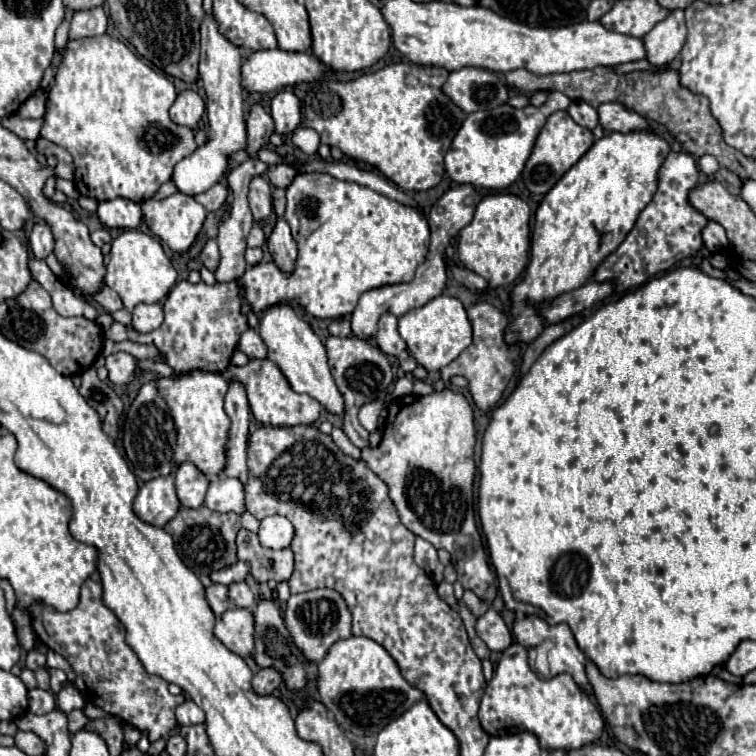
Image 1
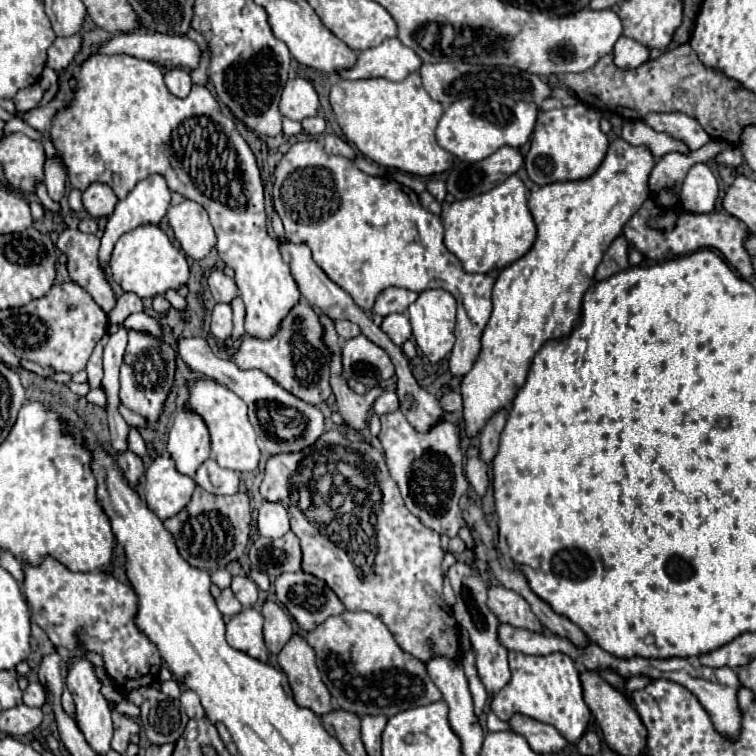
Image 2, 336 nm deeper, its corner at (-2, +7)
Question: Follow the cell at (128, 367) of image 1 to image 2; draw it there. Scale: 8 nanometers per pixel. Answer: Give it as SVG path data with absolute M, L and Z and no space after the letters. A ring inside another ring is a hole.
M140 332L128 334L128 348L124 354L124 364L120 368L120 400L132 412L144 416L150 422L156 422L164 400L172 388L176 372L176 352L154 336L142 336Z

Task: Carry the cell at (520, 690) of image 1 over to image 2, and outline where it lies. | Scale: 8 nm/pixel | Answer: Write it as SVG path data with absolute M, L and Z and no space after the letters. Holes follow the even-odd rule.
M508 652L508 660L512 678L496 696L492 696L490 710L504 722L508 722L514 714L524 714L558 728L568 742L580 740L592 714L584 702L582 682L574 660L562 652L554 652L550 656L524 656L520 652Z

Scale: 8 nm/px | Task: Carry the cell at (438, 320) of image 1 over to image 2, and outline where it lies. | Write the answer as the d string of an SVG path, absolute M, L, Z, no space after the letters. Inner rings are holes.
M424 290L418 300L408 308L408 318L416 345L430 362L440 362L450 354L454 346L454 324L456 324L456 300L446 290Z

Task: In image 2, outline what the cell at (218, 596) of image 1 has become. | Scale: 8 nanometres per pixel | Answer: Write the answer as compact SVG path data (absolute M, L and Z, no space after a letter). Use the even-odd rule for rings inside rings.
M224 588L222 590L222 594L218 596L218 600L216 600L216 604L218 604L218 610L224 614L224 616L234 616L234 614L238 614L240 610L242 610L242 604L236 600L236 596L234 596L234 592L230 590L230 588Z

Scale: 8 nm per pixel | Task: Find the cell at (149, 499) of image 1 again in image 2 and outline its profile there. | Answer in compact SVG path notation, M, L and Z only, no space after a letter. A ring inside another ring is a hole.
M168 454L158 456L145 473L144 496L148 506L160 516L160 520L176 516L188 502L194 492L196 482L188 476L182 476L174 460Z

